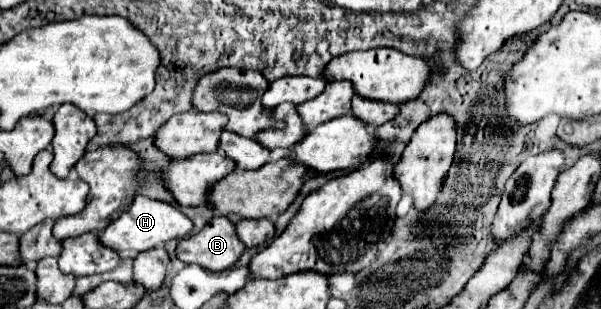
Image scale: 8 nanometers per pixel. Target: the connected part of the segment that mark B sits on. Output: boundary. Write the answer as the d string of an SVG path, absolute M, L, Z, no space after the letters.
M216 216L198 234L180 240L176 254L182 262L220 272L234 266L244 250L246 244L240 242L236 224L228 216Z

